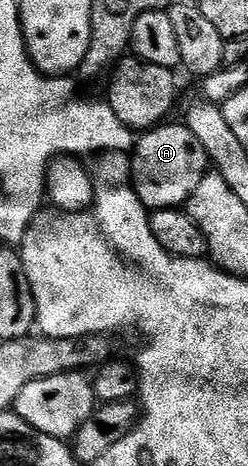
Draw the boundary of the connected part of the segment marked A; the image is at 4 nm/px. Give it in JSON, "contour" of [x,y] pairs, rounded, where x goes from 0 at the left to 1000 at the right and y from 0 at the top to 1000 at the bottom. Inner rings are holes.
{"contour":[[[657,264],[585,279],[544,300],[524,328],[528,391],[565,436],[605,453],[746,442],[774,410],[806,401],[806,384],[823,384],[851,361],[843,333],[823,315],[806,315],[806,298],[774,290],[758,270],[746,264],[685,266]]]}

